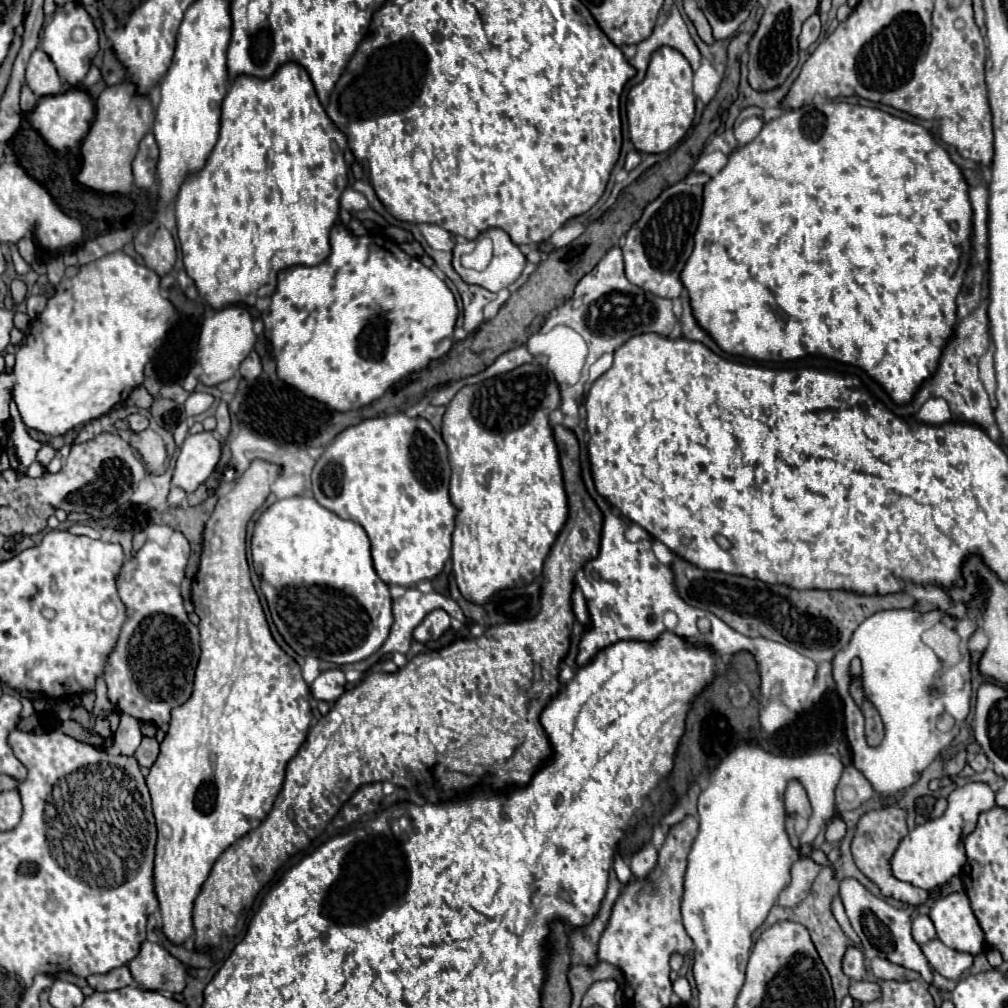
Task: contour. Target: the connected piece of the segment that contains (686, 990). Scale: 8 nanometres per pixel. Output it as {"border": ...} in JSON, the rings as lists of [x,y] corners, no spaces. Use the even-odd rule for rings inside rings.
{"border":[[[678,977],[676,983],[674,983],[674,993],[682,999],[682,1001],[688,1001],[690,999],[690,983],[686,977]]]}

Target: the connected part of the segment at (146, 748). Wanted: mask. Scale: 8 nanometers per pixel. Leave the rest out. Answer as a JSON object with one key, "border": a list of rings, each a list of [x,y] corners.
{"border":[[[144,737],[138,751],[136,751],[136,759],[140,765],[150,767],[158,757],[158,741],[156,737]]]}

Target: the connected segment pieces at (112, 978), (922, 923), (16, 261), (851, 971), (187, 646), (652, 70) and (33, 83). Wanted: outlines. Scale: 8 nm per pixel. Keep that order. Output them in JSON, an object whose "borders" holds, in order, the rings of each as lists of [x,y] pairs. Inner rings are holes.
{"borders":[[[[122,965],[106,975],[90,975],[88,977],[88,983],[92,989],[96,991],[114,991],[114,989],[120,989],[120,987],[126,987],[126,985],[132,985],[134,979],[130,975],[130,969],[128,965]]],[[[918,915],[914,921],[912,921],[912,937],[918,945],[924,945],[928,941],[932,941],[936,937],[936,929],[934,929],[934,923],[930,921],[928,915]]],[[[10,245],[9,249],[11,251],[11,256],[16,272],[19,275],[26,274],[29,270],[29,265],[20,256],[16,245]]],[[[850,947],[844,955],[844,973],[850,979],[866,979],[866,963],[860,949]]],[[[174,531],[166,547],[152,541],[144,543],[116,575],[118,595],[126,607],[126,623],[122,625],[114,649],[106,657],[102,675],[108,687],[106,697],[116,711],[158,727],[166,725],[170,711],[190,697],[194,667],[200,657],[198,627],[190,623],[180,595],[188,557],[188,539],[180,531]]],[[[660,47],[654,51],[646,77],[630,89],[626,99],[630,139],[638,151],[664,153],[674,147],[690,129],[694,121],[694,93],[692,93],[692,67],[680,51]]],[[[38,47],[34,49],[28,67],[26,67],[26,85],[34,91],[36,97],[44,95],[56,95],[60,93],[60,77],[56,73],[56,67],[52,59]]]]}

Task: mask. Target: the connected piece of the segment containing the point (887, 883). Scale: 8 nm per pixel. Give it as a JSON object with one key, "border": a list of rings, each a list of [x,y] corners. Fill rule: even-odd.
{"border":[[[886,807],[886,809],[868,811],[858,821],[856,835],[852,841],[852,855],[854,855],[858,869],[882,891],[884,897],[892,897],[892,899],[898,899],[898,901],[908,903],[908,905],[922,905],[930,897],[928,891],[918,889],[914,885],[908,885],[908,883],[902,883],[902,881],[894,879],[894,875],[890,875],[890,859],[892,859],[898,843],[906,835],[908,835],[908,827],[906,827],[906,811],[904,809]]]}

